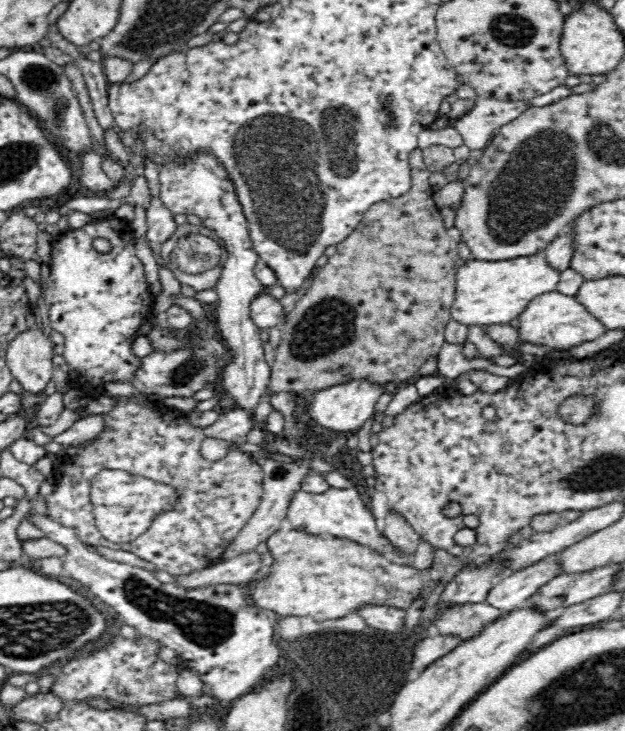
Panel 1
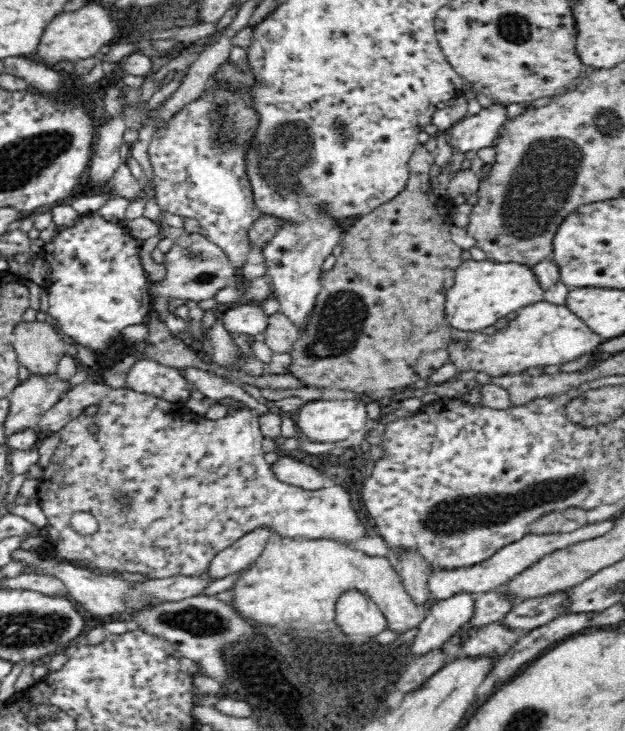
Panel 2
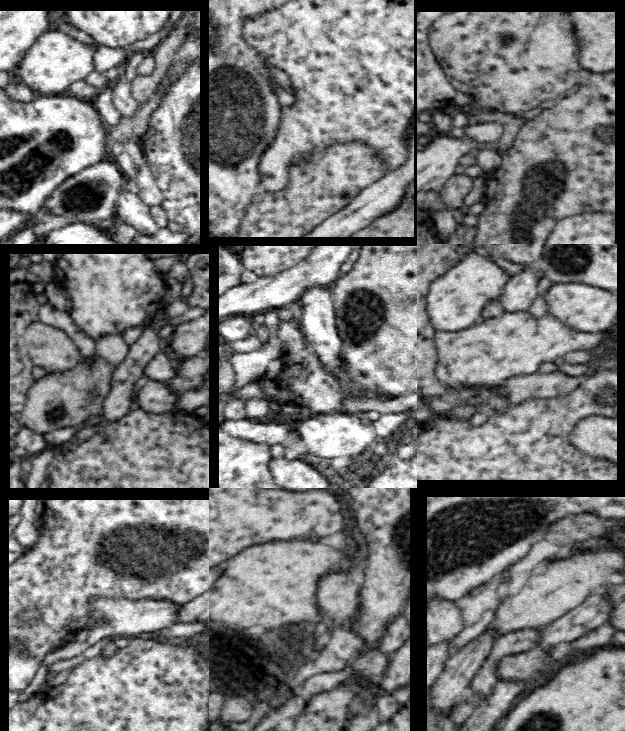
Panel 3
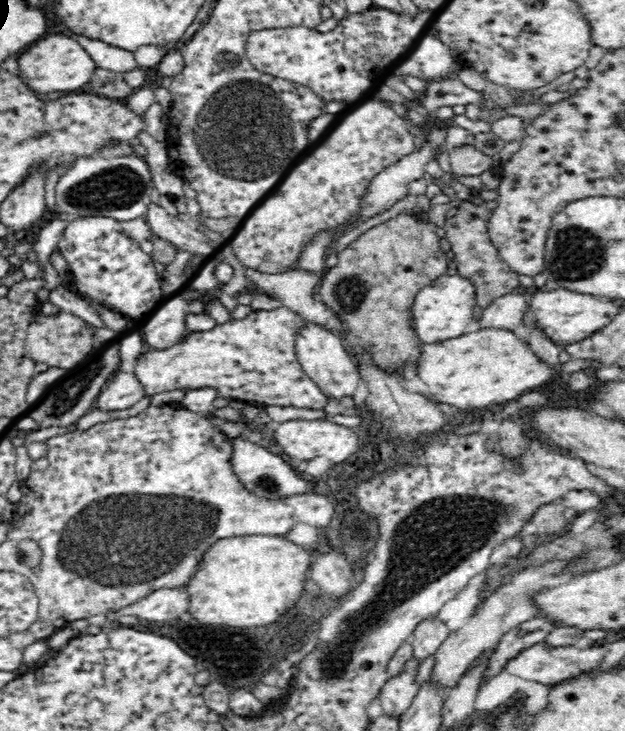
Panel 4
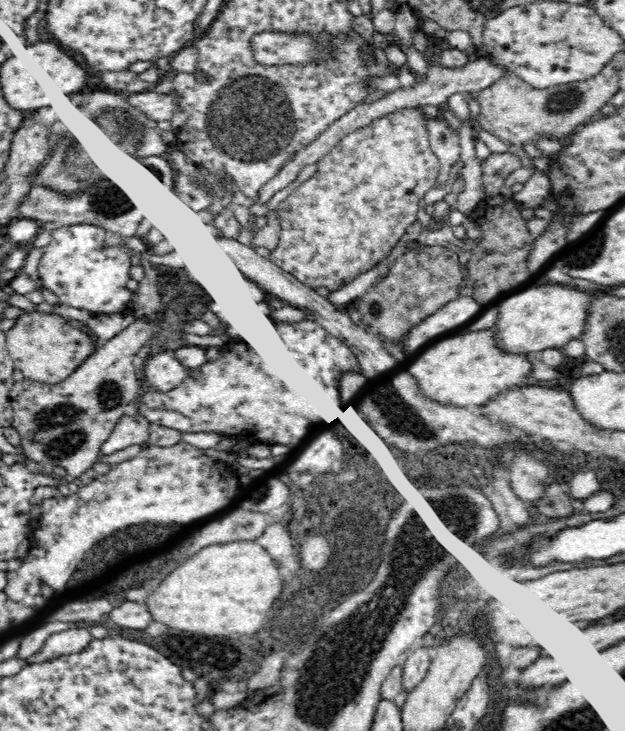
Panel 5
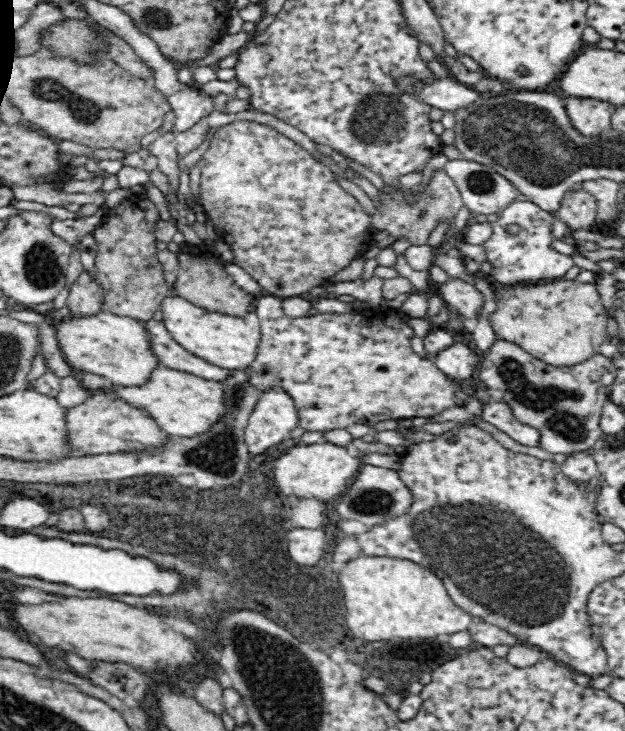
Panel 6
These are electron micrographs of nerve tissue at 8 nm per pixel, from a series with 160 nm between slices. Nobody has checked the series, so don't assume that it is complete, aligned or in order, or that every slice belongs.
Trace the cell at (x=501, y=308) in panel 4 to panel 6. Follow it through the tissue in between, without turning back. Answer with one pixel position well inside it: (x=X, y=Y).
(x=173, y=356)

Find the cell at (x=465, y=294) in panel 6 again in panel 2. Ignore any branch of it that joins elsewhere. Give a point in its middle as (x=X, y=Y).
(x=31, y=399)

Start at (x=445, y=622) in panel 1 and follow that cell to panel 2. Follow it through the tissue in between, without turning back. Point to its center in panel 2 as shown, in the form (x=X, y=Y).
(x=493, y=642)

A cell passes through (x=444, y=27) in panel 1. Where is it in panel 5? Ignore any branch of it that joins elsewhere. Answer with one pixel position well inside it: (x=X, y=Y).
(x=545, y=44)

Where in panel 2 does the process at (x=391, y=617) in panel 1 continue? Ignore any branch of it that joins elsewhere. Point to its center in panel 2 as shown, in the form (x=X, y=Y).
(x=357, y=615)

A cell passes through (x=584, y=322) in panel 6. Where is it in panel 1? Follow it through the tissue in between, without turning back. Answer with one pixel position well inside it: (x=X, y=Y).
(x=30, y=356)

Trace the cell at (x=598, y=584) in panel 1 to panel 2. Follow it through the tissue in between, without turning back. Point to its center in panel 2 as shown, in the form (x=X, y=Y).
(x=530, y=615)

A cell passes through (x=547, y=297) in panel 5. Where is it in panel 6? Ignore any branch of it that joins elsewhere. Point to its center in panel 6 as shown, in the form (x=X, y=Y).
(x=119, y=349)

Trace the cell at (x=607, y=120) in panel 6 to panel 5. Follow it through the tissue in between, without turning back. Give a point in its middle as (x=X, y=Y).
(x=30, y=146)

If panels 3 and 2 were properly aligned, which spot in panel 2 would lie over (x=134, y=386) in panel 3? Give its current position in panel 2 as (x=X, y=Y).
(x=125, y=377)

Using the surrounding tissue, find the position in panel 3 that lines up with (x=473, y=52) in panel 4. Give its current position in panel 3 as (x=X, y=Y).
(x=472, y=73)

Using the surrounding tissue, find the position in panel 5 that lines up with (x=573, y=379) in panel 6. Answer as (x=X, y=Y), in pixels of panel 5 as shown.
(x=46, y=399)

